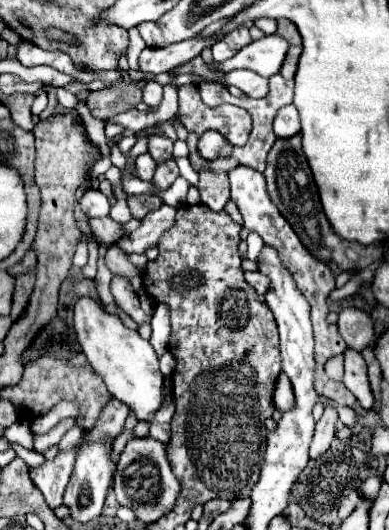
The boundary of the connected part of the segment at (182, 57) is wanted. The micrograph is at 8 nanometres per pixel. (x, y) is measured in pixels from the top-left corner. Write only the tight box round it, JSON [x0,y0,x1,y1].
[139,33,221,75]

